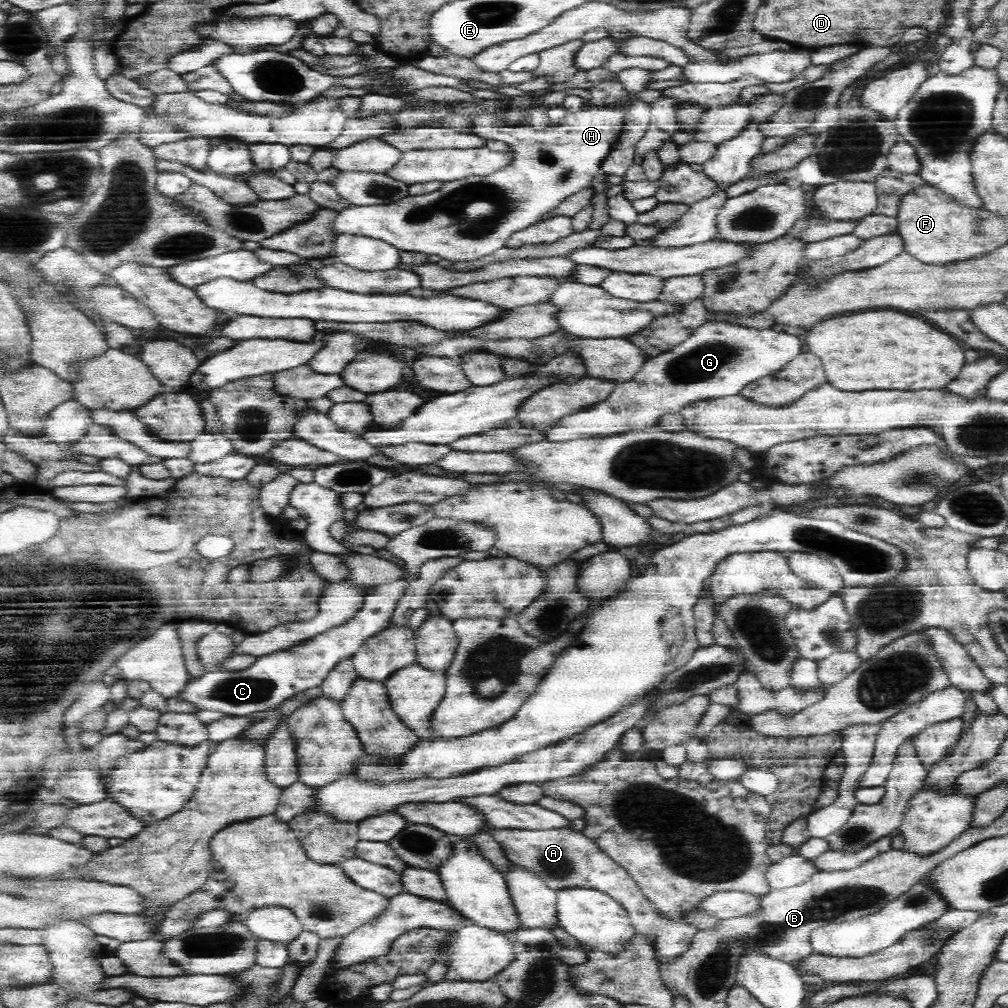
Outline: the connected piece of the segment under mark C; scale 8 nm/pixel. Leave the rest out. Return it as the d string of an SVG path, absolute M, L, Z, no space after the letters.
M402 583L377 585L365 594L362 610L346 624L332 628L290 650L257 657L256 662L246 670L210 671L202 678L187 683L181 691L182 697L202 710L221 710L228 715L243 716L279 706L298 693L320 687L334 667L343 660L351 659L366 640L384 632L391 625L390 620L399 598L404 594L404 588Z

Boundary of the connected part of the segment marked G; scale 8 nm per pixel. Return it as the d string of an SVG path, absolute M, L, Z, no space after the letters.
M708 321L702 324L694 334L672 350L650 357L632 380L619 384L614 394L589 409L580 410L565 416L545 433L550 442L566 442L582 436L606 436L628 432L632 428L646 428L658 424L658 419L665 414L678 413L686 404L705 399L718 399L738 395L746 384L782 370L795 356L802 354L802 340L796 336L747 328L740 324L724 321Z

